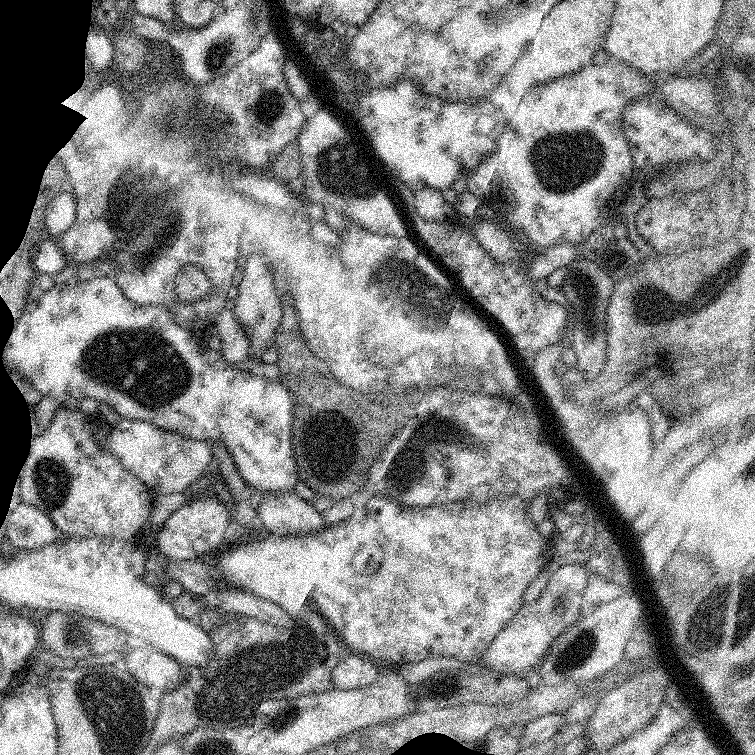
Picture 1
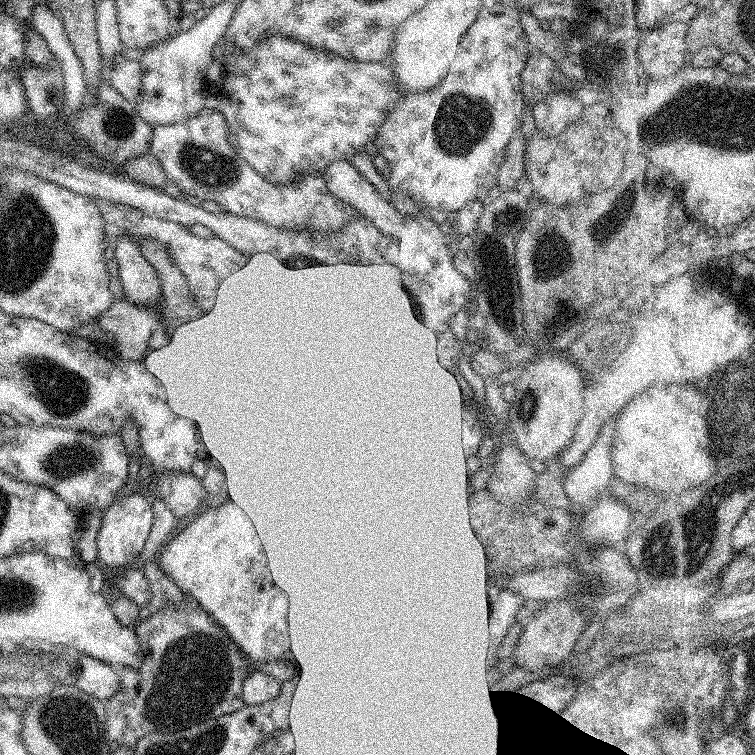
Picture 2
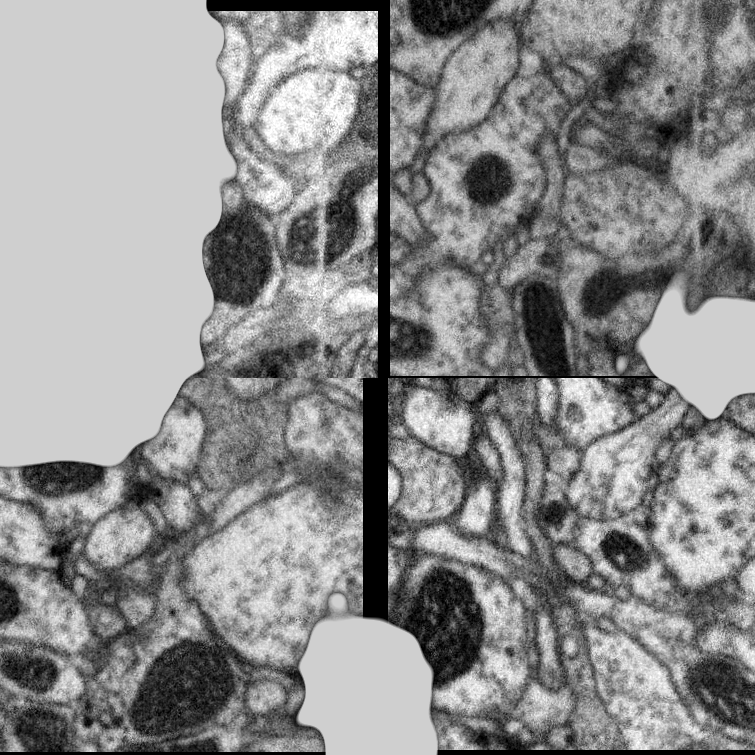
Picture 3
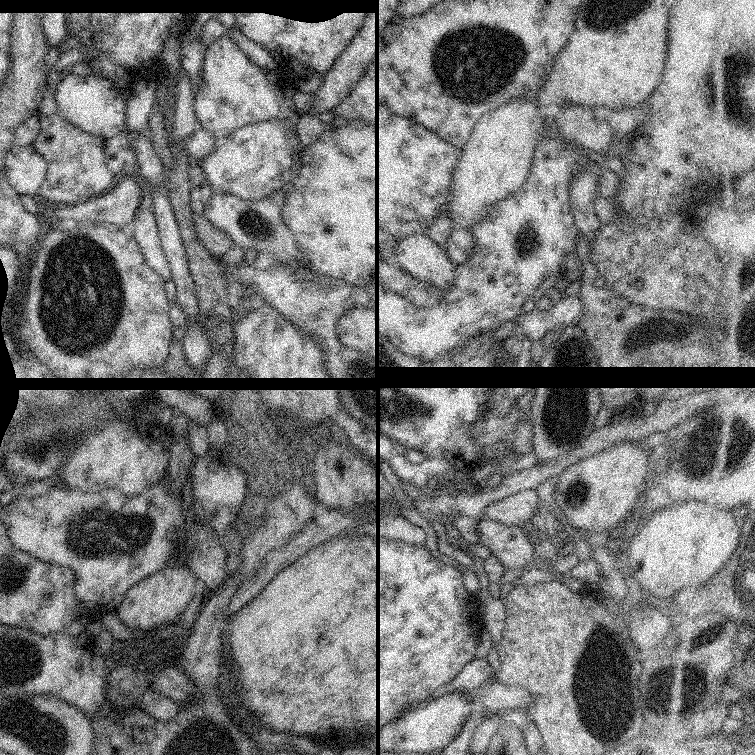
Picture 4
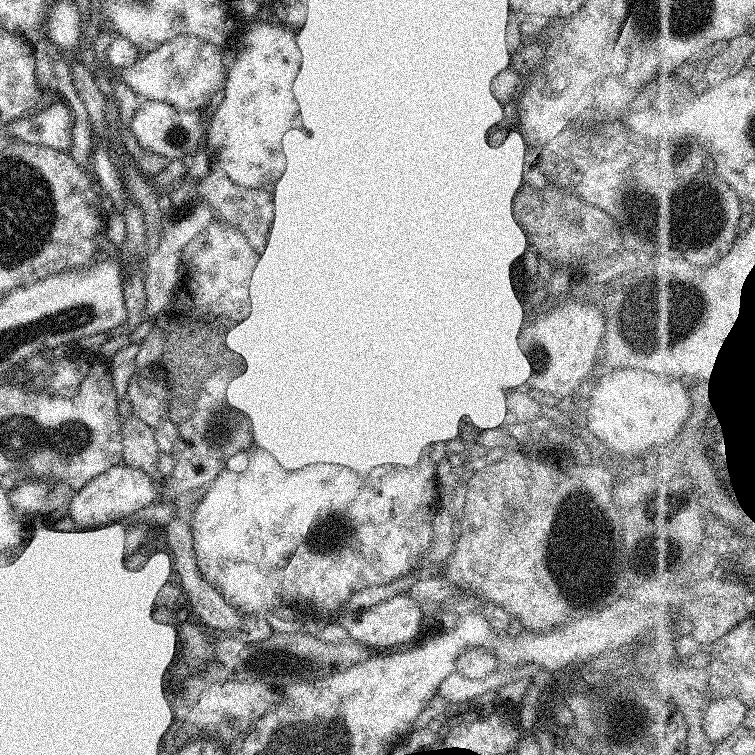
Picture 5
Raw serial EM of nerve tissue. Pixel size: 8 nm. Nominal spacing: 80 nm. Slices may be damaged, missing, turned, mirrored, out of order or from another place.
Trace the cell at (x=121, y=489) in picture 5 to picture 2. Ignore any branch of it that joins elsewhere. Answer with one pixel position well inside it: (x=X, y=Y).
(x=123, y=530)

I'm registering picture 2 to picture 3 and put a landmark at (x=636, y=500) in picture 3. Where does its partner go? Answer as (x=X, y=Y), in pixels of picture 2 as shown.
(x=196, y=108)

